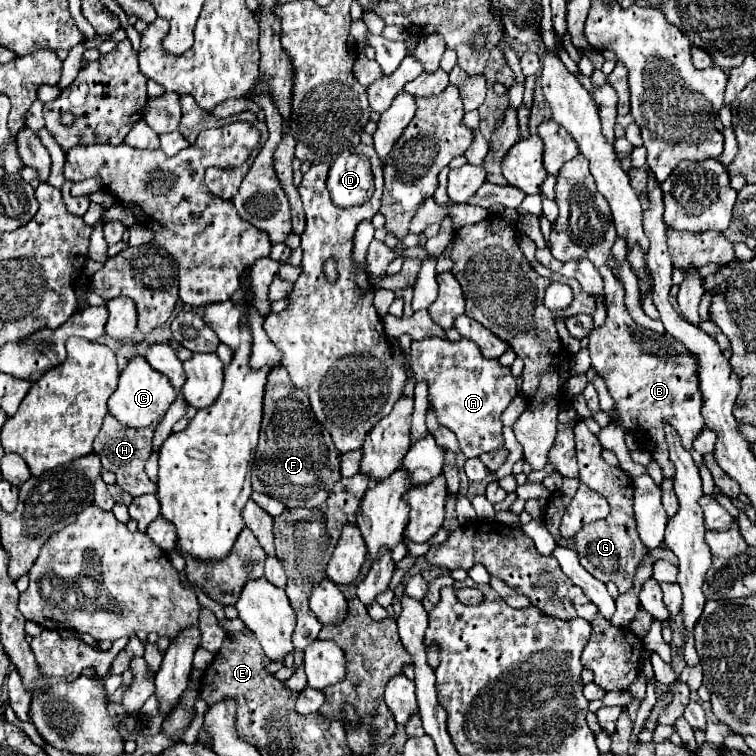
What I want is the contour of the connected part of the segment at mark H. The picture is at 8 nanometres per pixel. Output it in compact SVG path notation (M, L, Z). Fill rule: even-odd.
M108 414L104 418L104 424L100 428L100 434L94 440L94 454L100 456L102 460L102 468L110 470L116 474L116 484L128 492L130 496L142 496L142 494L154 494L156 492L156 484L150 482L150 478L144 472L144 462L150 456L152 450L152 436L156 430L158 422L152 426L146 426L142 430L132 430L122 426L118 420L112 420L112 416Z

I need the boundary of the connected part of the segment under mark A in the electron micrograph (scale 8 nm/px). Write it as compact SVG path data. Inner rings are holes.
M424 338L412 342L410 368L416 380L426 380L430 388L430 404L434 406L440 424L450 428L466 458L476 458L504 446L500 414L518 394L516 378L508 366L480 354L480 348L470 340L450 342L442 338Z

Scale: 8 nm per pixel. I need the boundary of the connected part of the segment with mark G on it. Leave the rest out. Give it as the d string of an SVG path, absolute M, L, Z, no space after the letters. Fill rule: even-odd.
M582 420L574 426L574 436L576 436L576 458L578 458L580 476L578 476L578 480L576 478L574 480L572 478L564 478L564 484L558 490L552 492L552 496L548 500L548 506L544 510L544 524L550 530L550 534L556 538L558 546L566 546L566 548L574 548L576 550L580 564L596 580L602 580L602 582L610 582L612 580L618 586L620 594L624 594L624 592L628 592L632 588L634 572L636 572L638 564L642 562L642 558L648 554L646 546L638 538L638 530L636 530L636 522L634 522L632 480L620 468L614 468L614 466L606 464L600 458L602 446L600 446L598 438L588 430L588 426ZM580 482L584 482L588 488L600 492L608 500L610 514L604 520L596 520L596 522L584 526L574 538L562 538L562 534L556 532L556 522L562 520L562 508L560 506L568 506L570 504L570 500L574 498L574 492L576 492Z

